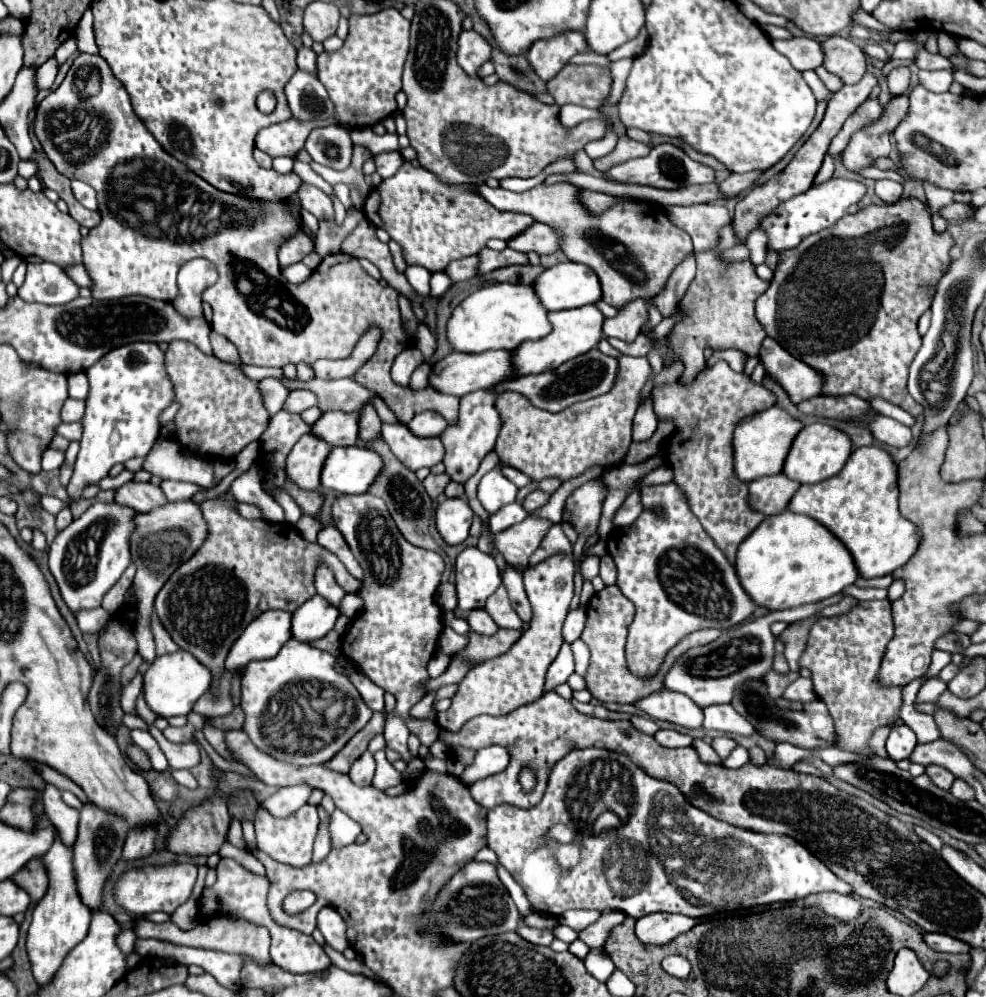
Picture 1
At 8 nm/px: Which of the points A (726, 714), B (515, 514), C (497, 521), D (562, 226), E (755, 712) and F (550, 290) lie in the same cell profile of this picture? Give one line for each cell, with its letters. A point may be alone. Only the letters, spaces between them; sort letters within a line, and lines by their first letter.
A
B C
D
E
F

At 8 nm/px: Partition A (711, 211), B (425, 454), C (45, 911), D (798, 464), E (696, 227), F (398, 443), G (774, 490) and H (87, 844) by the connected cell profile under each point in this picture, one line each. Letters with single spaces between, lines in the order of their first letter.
A E
B F
C
D
G
H

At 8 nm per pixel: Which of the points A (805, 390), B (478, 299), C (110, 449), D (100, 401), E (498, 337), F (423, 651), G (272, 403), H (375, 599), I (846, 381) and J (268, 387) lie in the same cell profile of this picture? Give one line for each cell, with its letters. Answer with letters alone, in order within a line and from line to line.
A
B E
C D
F H
G J
I

